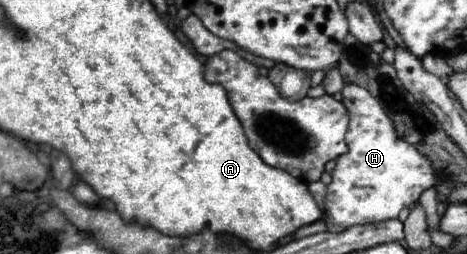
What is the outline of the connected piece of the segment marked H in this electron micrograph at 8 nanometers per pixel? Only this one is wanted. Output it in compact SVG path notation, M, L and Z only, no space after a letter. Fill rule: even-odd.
M351 83L343 87L341 95L351 117L345 135L349 149L335 159L331 183L327 185L325 223L329 231L397 219L401 209L411 207L425 189L439 183L431 161L425 159L413 145L397 137L391 119L387 119L381 103L367 89Z

